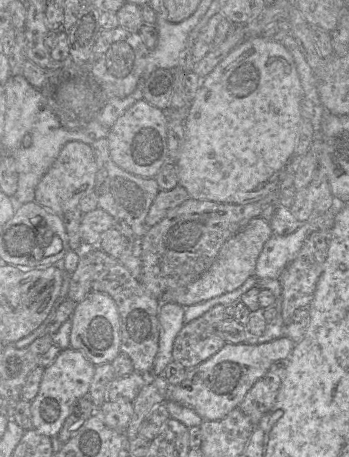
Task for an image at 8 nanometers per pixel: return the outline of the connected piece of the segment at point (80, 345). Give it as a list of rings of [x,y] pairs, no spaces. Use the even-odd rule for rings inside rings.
[[[91,291],[78,302],[71,316],[70,348],[81,351],[95,366],[111,363],[120,351],[120,316],[115,301],[107,294]]]

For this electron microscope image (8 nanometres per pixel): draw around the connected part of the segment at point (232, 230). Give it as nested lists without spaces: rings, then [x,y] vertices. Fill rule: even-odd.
[[[278,183],[276,189],[266,196],[242,204],[189,198],[170,210],[141,237],[140,283],[153,297],[160,299],[169,290],[195,282],[211,267],[224,243],[244,228],[251,219],[259,217],[264,208],[271,203],[276,208],[282,206],[277,201],[279,191]]]

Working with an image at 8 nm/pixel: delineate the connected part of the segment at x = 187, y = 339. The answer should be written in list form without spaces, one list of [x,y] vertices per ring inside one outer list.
[[[218,304],[202,316],[185,323],[174,340],[173,360],[190,369],[221,350],[226,341],[215,335],[215,324],[225,321],[224,314],[225,306]]]

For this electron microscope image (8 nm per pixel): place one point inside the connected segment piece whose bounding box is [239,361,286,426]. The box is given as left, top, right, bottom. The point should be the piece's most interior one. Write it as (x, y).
(261, 397)

